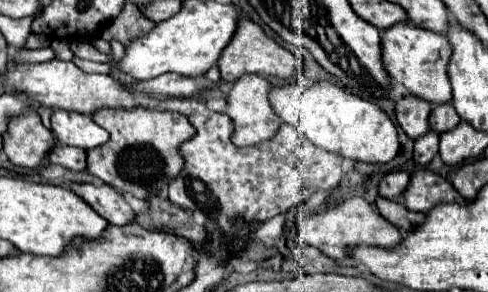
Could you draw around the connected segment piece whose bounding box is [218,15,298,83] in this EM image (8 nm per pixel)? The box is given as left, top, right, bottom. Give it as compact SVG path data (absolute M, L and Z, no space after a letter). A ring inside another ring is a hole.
M242 15L230 43L226 45L226 49L222 51L222 55L218 59L218 69L220 69L222 81L226 81L226 83L234 83L236 79L240 79L246 73L258 73L258 75L266 75L266 77L288 79L298 69L298 59L288 49L278 45L274 39L270 39L262 31L262 27L258 27L248 17Z

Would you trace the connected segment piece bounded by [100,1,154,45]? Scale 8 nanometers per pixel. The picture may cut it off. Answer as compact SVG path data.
M126 1L122 15L118 15L118 19L114 23L110 23L108 27L102 27L100 37L104 41L120 39L126 45L126 41L130 41L130 39L142 35L144 31L148 31L150 25L154 25L154 23L146 21L146 17L140 17L138 11L140 9L138 9L138 5L134 1Z

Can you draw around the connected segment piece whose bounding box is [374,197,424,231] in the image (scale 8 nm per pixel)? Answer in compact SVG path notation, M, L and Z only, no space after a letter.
M376 197L376 207L380 211L380 215L390 221L392 225L396 225L402 231L410 231L412 227L420 225L424 221L424 213L414 213L408 211L402 203L392 201L392 199L384 199L384 197Z

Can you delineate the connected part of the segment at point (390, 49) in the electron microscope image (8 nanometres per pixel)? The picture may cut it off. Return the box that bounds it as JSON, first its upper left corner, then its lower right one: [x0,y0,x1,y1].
[380,21,452,105]

